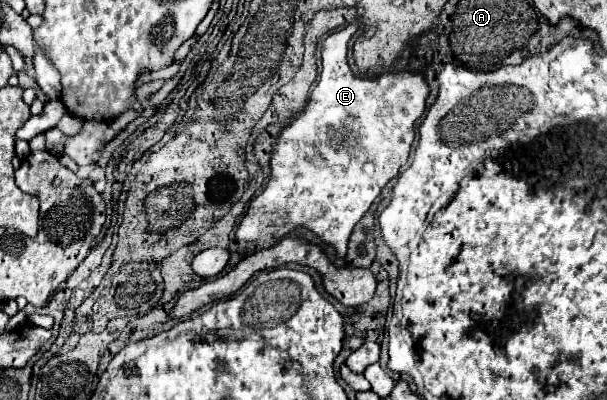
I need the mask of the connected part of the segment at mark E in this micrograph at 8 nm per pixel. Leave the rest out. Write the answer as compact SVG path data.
M359 22L345 26L339 32L333 32L323 42L323 72L309 96L305 112L295 118L289 126L281 130L277 142L271 150L271 172L267 184L243 216L237 226L237 242L257 242L261 246L271 246L281 238L289 236L295 228L311 230L321 242L333 246L337 258L345 260L349 236L355 224L369 210L373 200L379 196L383 186L399 174L399 168L409 158L409 148L415 138L415 122L423 116L429 86L421 72L403 68L401 72L387 72L379 78L361 78L357 76L349 62L349 40L359 30Z

